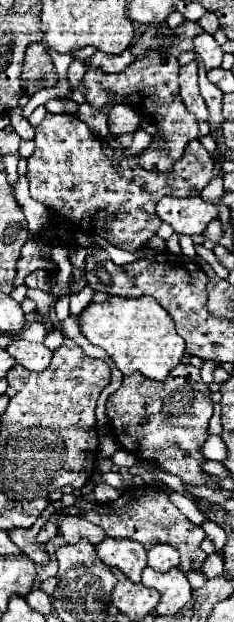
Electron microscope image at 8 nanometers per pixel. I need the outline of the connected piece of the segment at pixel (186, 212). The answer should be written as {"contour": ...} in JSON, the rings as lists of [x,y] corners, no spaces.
{"contour":[[[165,196],[157,202],[157,216],[167,222],[177,234],[203,234],[207,224],[217,218],[217,208],[203,202],[199,196],[193,198],[173,198]]]}

